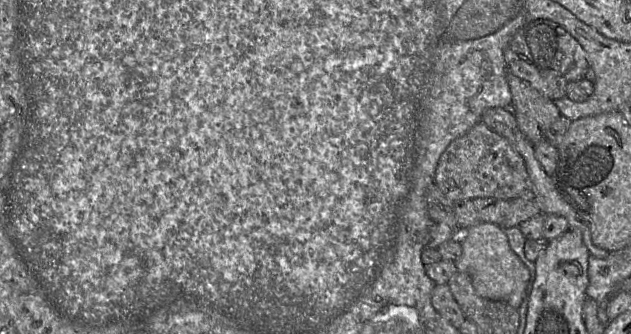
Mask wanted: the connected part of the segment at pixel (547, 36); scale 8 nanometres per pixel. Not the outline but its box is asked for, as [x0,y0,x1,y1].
[504,19,590,101]

